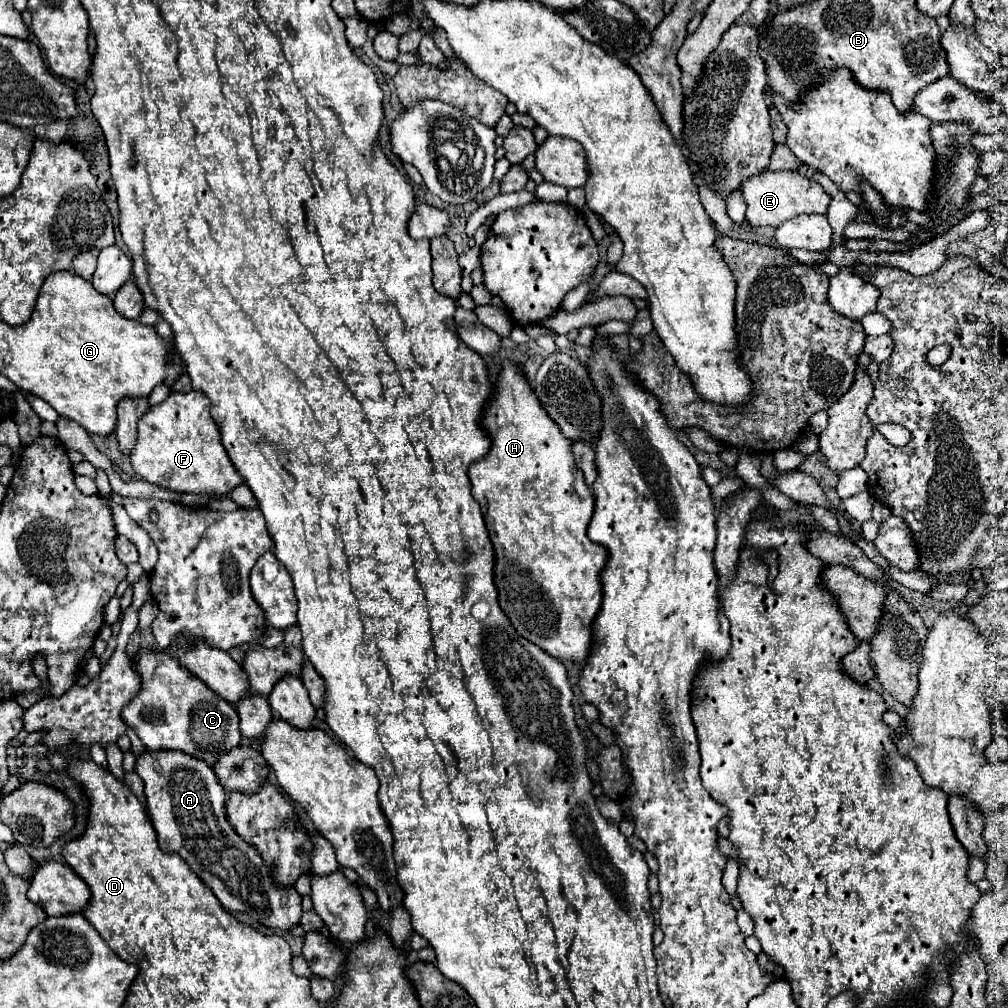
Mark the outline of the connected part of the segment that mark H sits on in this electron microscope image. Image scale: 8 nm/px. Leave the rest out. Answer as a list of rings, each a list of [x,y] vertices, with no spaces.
[[[512,360],[502,362],[494,396],[482,410],[480,426],[492,444],[486,456],[470,464],[468,478],[494,546],[494,584],[500,608],[520,636],[560,662],[582,664],[592,644],[592,620],[602,604],[600,572],[606,564],[606,550],[586,536],[588,522],[594,514],[594,494],[584,484],[584,476],[574,462],[572,442],[564,438],[558,424],[546,416],[524,372]]]

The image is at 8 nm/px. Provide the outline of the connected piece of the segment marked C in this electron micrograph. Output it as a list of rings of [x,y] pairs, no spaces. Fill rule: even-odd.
[[[140,648],[134,654],[134,670],[140,674],[142,686],[132,702],[122,708],[120,716],[134,728],[148,750],[180,750],[212,766],[222,754],[228,754],[240,744],[238,712],[184,666],[180,668],[180,662],[174,656]]]

